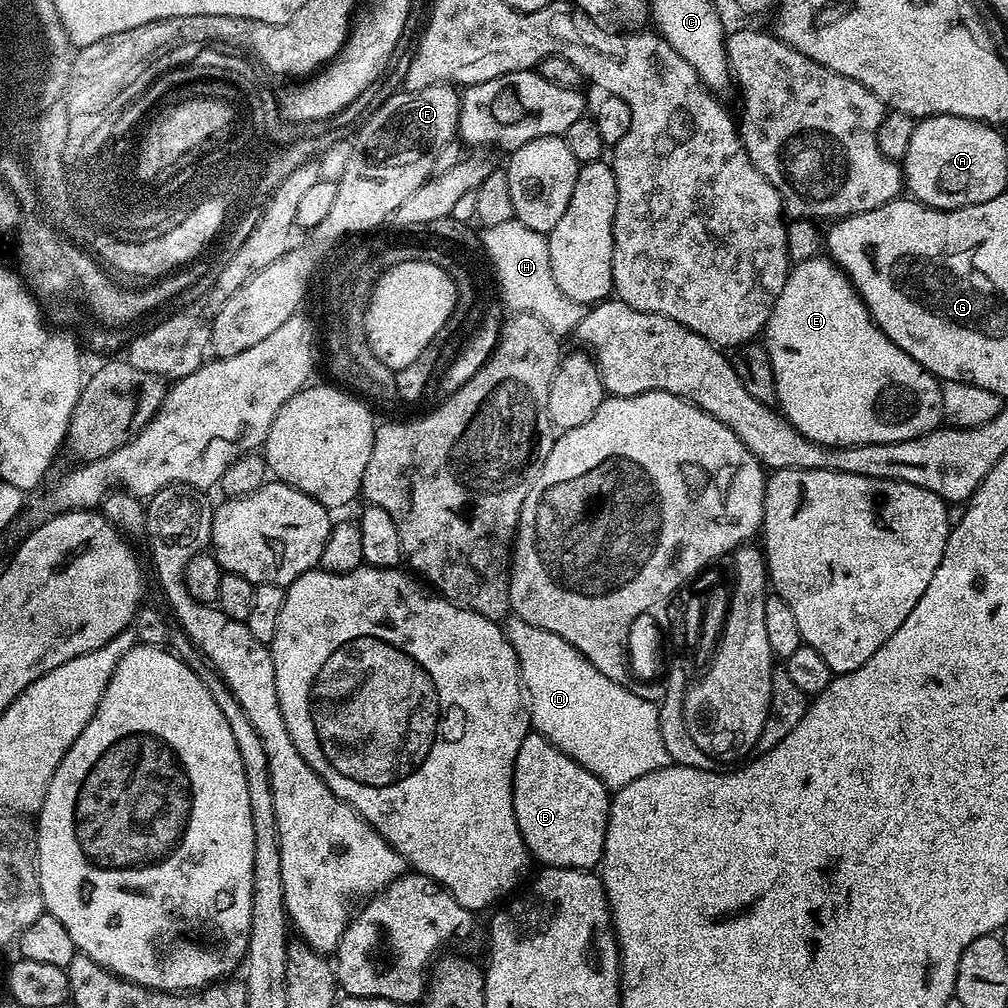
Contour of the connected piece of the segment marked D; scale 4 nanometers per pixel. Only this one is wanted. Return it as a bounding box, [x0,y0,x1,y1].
[502,614,670,790]

